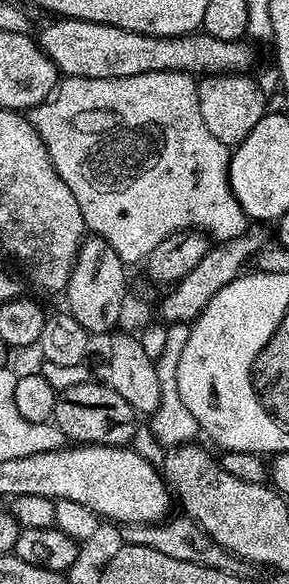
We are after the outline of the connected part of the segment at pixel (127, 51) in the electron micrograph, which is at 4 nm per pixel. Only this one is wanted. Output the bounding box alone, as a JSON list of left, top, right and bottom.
[38,17,256,78]

